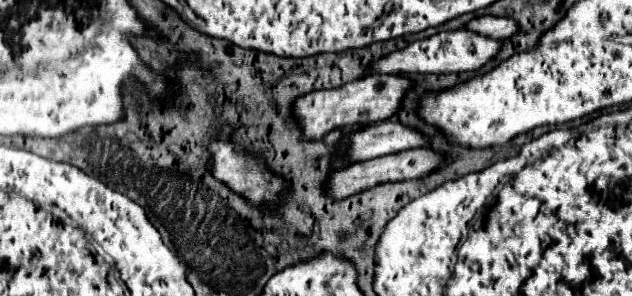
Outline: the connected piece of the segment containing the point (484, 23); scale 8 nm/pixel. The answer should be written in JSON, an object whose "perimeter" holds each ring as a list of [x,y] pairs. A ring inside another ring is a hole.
{"perimeter":[[[478,16],[478,18],[472,18],[466,28],[470,32],[476,32],[480,36],[486,36],[486,38],[496,38],[496,40],[502,40],[502,38],[508,38],[512,36],[518,26],[512,18],[500,18],[500,16]]]}

